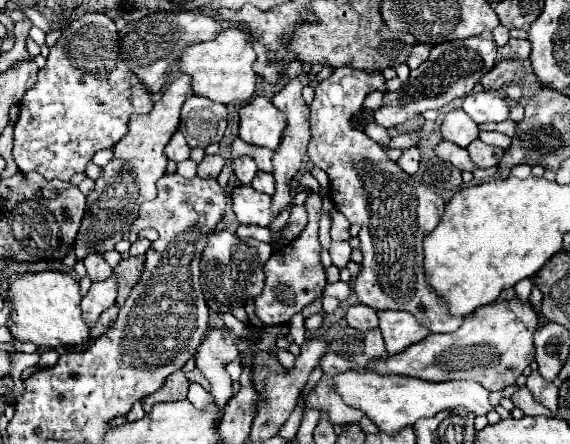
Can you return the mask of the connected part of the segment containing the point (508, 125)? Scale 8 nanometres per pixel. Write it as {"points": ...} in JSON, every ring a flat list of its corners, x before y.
{"points":[[506,120,500,123,486,123,479,125,480,131,497,131,513,138,516,133,516,124,511,120]]}

